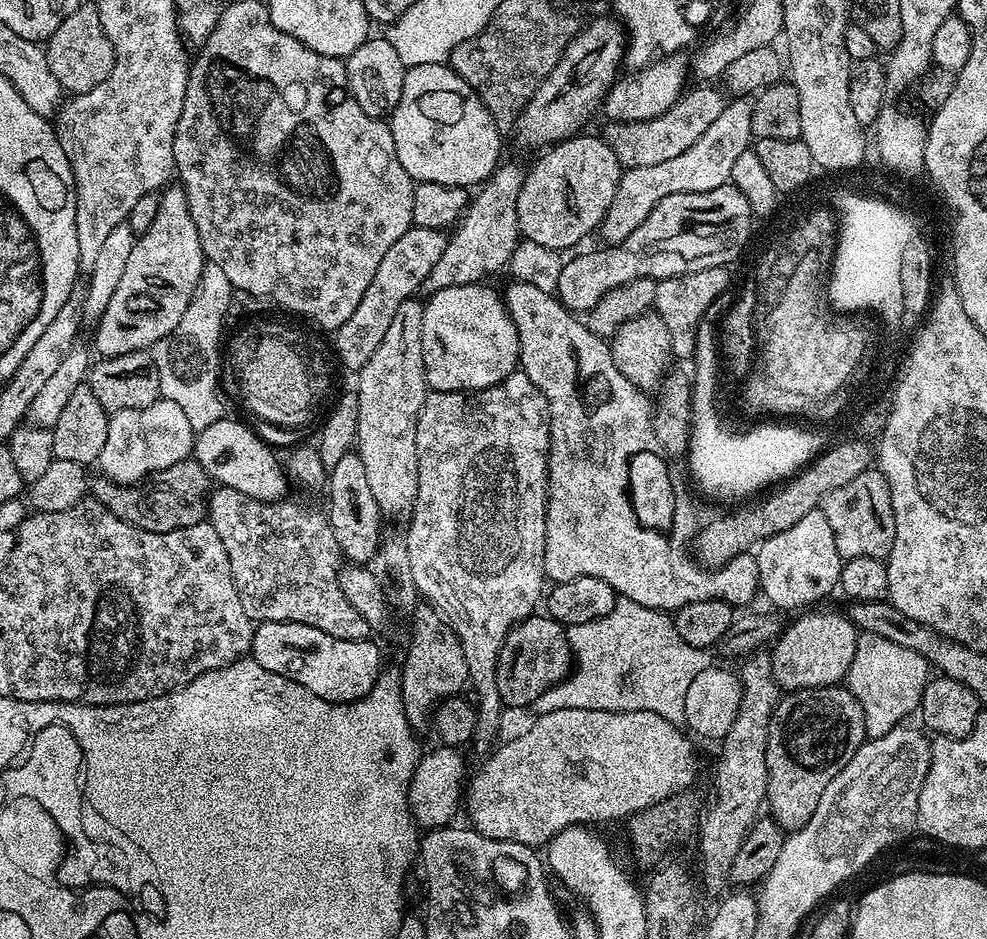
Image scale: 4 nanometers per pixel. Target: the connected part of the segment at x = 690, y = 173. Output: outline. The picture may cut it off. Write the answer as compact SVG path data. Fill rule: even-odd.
M749 97L729 99L722 114L718 114L718 119L706 129L706 134L702 134L702 138L698 138L698 142L694 142L694 146L688 150L655 166L638 166L621 171L614 202L598 229L603 243L611 246L630 238L630 234L634 234L634 230L646 222L650 210L654 210L654 206L658 206L658 202L670 194L705 192L729 183L738 154L749 151L754 140L750 126L751 113L752 100Z

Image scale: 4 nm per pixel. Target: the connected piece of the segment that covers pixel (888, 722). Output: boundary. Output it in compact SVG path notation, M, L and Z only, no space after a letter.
M863 633L857 637L854 659L844 680L862 706L865 733L877 737L894 730L905 719L903 716L913 715L919 709L929 678L930 666L916 651L907 650L889 639Z

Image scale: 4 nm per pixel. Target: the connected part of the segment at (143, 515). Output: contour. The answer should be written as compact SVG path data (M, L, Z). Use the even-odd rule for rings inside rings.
M194 458L174 462L174 466L166 466L166 470L147 476L139 484L115 484L103 474L97 477L90 484L91 499L102 502L102 506L106 506L114 518L122 518L122 522L130 522L130 526L151 532L169 532L205 523L210 481L206 470L202 470Z

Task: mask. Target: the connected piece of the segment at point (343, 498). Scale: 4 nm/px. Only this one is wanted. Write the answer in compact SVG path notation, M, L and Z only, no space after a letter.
M348 452L340 461L330 465L326 476L328 488L328 508L326 515L330 522L330 530L334 530L334 542L338 542L343 557L361 566L367 565L374 558L382 539L380 532L380 507L374 502L374 493L366 479L366 469L362 466L359 452Z

